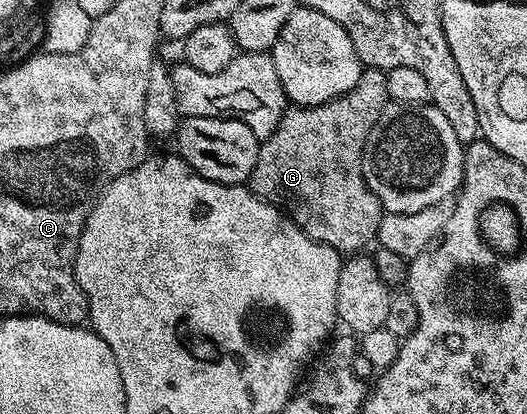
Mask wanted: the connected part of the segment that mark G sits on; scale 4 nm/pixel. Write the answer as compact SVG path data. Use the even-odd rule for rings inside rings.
M364 67L353 90L321 106L288 107L277 130L273 130L273 134L260 143L257 162L251 171L249 187L255 195L286 212L300 230L309 234L309 238L325 246L333 246L340 254L362 253L366 249L363 247L378 237L379 223L385 215L363 177L363 151L377 118L389 103L385 90L386 77L384 69Z

